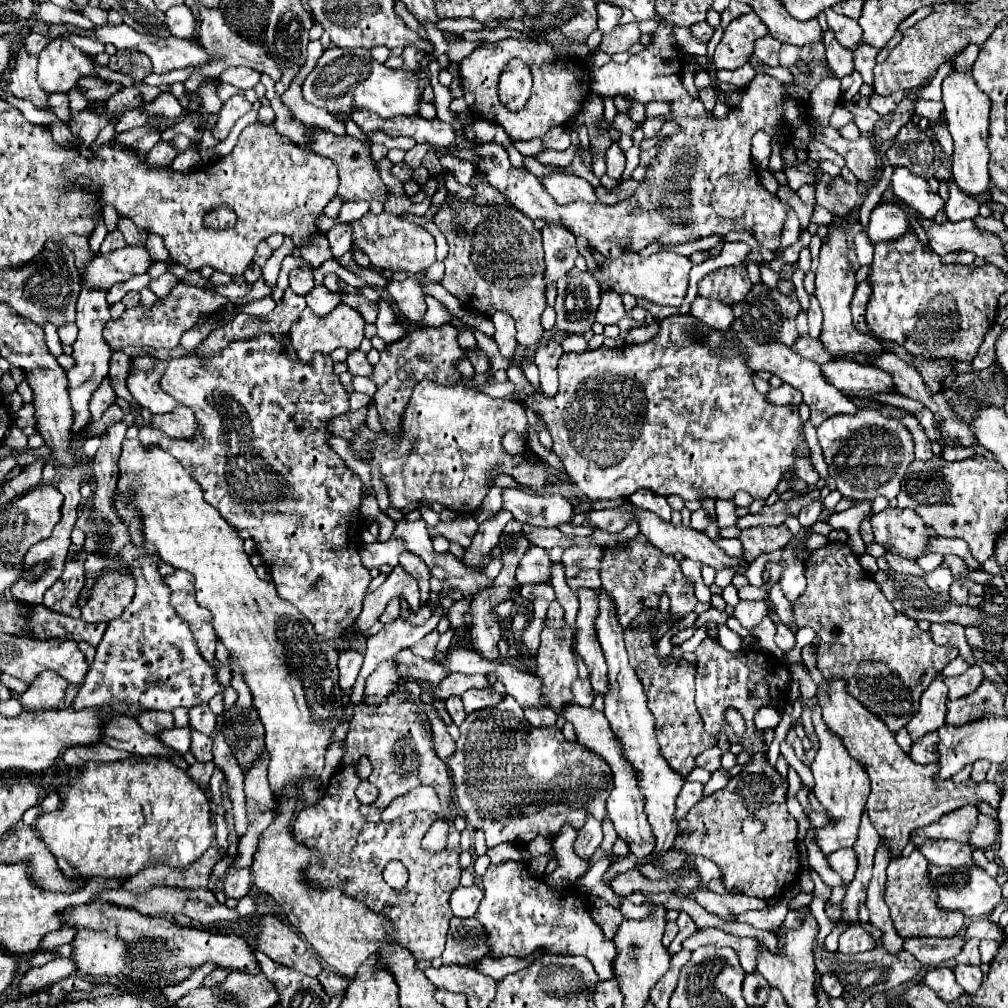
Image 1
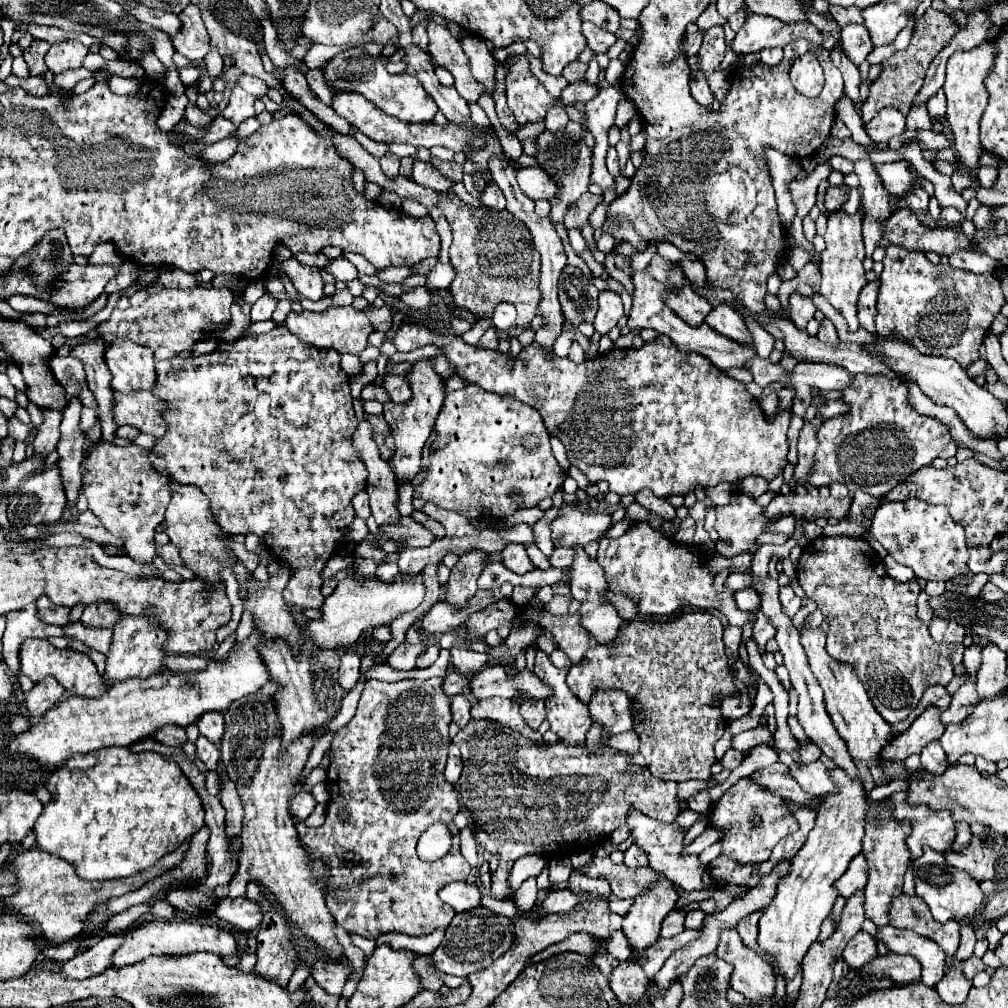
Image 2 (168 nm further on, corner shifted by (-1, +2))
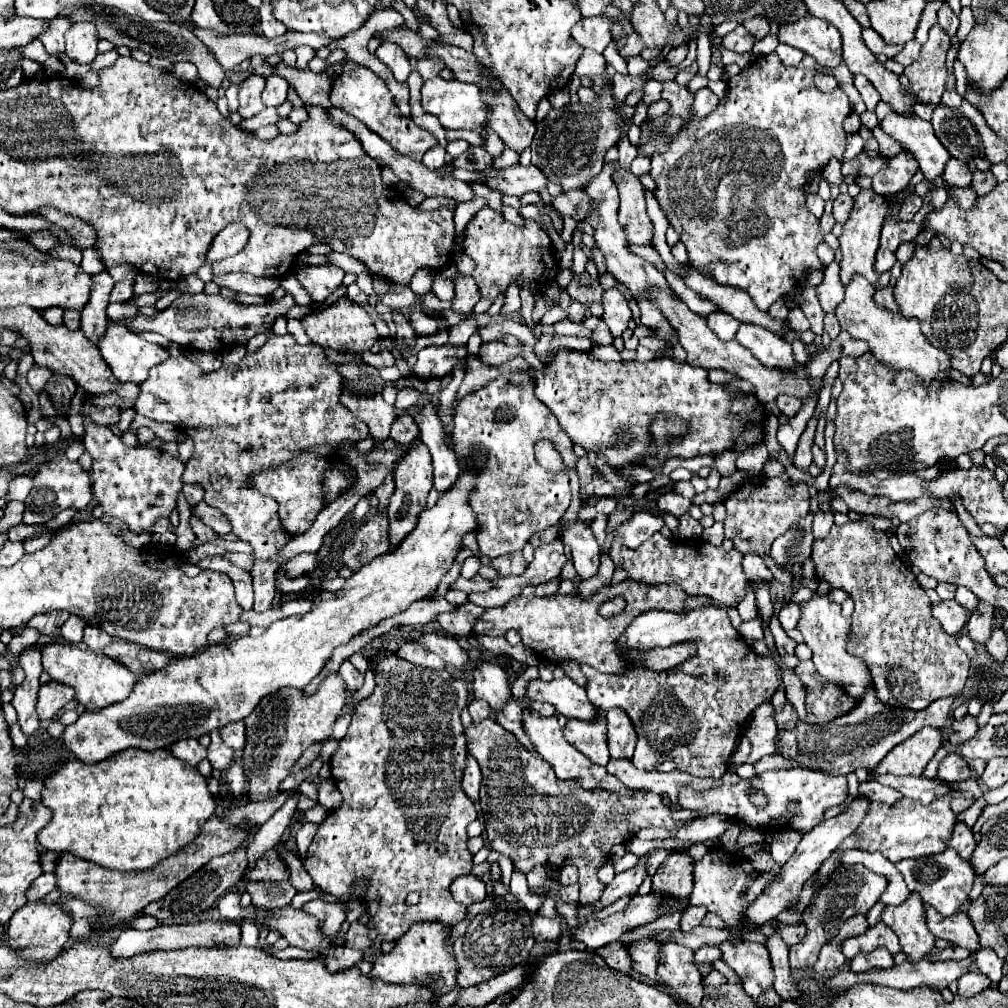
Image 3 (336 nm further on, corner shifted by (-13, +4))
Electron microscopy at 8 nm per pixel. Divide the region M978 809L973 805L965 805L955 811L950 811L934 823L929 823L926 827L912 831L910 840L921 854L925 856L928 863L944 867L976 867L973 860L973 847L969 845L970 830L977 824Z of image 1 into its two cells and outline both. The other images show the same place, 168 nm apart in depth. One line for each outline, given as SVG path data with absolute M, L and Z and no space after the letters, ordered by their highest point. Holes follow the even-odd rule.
M965 805L942 815L926 827L915 829L912 831L910 840L917 848L923 846L928 839L967 843L971 828L977 824L977 814L977 807Z
M928 839L918 848L928 863L944 867L976 867L973 860L973 847L967 843L952 840Z

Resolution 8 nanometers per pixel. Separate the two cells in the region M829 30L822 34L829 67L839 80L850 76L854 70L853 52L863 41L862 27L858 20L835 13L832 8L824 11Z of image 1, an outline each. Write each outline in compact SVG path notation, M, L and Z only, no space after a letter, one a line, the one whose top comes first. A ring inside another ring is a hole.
M827 8L824 13L827 24L829 24L829 30L833 31L837 42L854 52L854 48L859 47L863 41L863 31L858 20L835 13L832 8Z
M827 30L822 34L822 40L826 47L826 58L829 67L839 80L843 77L850 76L854 70L853 52L841 46L833 31Z

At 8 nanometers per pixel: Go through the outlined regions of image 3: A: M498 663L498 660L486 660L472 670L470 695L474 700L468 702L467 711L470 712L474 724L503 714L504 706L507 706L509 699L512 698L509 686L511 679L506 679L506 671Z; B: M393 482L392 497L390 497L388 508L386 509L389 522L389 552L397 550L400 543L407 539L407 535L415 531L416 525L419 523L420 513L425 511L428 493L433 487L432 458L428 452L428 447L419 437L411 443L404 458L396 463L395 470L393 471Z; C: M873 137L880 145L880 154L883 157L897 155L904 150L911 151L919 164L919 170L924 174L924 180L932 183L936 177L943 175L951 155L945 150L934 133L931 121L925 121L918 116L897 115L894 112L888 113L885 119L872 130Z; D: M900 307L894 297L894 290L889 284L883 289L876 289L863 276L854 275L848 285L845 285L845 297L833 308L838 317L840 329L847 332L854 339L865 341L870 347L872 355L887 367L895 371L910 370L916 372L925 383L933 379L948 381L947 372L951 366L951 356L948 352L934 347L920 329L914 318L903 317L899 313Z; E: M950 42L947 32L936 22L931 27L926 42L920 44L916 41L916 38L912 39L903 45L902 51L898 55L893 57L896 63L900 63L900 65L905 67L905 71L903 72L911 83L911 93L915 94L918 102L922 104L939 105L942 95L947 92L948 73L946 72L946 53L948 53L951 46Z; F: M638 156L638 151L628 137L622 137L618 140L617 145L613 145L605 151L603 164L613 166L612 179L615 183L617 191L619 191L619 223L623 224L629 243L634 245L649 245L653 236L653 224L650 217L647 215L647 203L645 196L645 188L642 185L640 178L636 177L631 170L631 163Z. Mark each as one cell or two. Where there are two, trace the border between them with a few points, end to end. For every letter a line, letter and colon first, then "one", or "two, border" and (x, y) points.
A: two, border (474, 700), (483, 699), (494, 714)
B: one
C: two, border (879, 123), (880, 127), (904, 149)
D: two, border (876, 289), (872, 295), (873, 299), (878, 304), (898, 313)
E: two, border (922, 44), (918, 57), (914, 62), (905, 67)
F: two, border (617, 145), (618, 164), (629, 170)

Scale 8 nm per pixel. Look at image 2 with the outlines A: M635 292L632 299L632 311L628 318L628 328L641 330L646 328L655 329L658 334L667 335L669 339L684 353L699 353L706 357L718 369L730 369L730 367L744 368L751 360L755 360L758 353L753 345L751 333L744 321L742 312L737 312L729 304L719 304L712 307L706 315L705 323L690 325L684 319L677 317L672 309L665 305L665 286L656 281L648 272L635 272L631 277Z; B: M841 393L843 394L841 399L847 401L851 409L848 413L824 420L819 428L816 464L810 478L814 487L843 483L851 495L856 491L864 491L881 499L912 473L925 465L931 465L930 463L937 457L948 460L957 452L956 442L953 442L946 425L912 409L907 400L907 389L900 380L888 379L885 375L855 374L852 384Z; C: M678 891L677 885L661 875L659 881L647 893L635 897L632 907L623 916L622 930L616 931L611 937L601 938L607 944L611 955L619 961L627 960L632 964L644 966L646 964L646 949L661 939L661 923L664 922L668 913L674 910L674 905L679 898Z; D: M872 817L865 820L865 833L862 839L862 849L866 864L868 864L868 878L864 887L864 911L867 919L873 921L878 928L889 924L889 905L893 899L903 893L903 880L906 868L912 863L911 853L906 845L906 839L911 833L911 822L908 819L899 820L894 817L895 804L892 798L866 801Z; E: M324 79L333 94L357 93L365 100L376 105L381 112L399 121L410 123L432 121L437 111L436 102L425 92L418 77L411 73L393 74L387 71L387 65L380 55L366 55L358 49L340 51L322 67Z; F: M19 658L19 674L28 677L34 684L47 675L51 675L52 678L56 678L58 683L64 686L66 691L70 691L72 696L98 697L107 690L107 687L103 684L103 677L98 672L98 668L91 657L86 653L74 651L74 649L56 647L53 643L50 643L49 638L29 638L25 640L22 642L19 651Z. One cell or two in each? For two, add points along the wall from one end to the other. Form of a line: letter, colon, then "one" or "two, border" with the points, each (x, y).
A: two, border (705, 322), (717, 332), (739, 342), (752, 344)
B: one
C: two, border (621, 931), (630, 949), (630, 956), (626, 959)
D: one
E: one
F: one

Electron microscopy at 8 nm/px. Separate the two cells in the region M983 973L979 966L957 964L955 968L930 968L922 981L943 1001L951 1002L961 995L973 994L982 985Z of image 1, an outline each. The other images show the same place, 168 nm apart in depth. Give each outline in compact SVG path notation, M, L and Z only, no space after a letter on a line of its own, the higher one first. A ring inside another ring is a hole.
M957 964L954 968L954 975L958 985L963 987L965 994L973 994L982 985L983 973L979 966Z
M950 967L930 968L921 982L931 987L932 991L946 1002L951 1002L965 994L963 987L957 983L954 969Z

